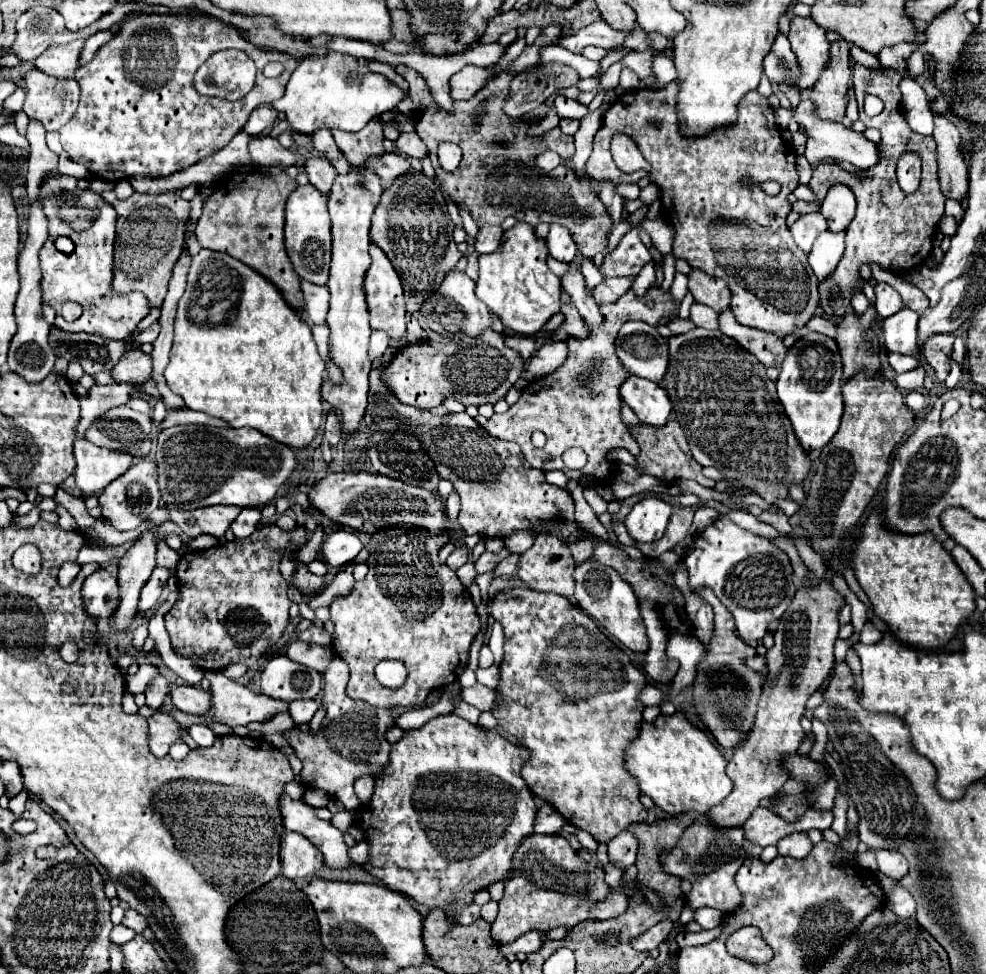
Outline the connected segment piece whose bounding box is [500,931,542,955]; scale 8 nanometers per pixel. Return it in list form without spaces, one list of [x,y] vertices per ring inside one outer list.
[[[530,931],[530,933],[526,933],[526,935],[522,935],[520,939],[516,939],[516,941],[512,941],[510,945],[502,945],[500,947],[500,951],[504,953],[504,955],[510,955],[510,953],[530,953],[530,951],[536,951],[536,947],[540,949],[540,945],[542,945],[542,937],[540,937],[540,933],[536,931]]]

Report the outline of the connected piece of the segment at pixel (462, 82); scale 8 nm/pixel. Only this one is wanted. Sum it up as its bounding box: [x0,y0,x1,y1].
[450,65,500,99]

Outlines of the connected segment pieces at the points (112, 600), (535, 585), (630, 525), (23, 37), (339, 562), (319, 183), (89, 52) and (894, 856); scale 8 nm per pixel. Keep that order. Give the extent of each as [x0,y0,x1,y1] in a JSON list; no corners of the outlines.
[[82,569,120,617],[518,535,576,597],[624,497,672,543],[12,7,76,61],[322,531,364,567],[304,159,338,193],[80,29,114,65],[876,849,908,879]]

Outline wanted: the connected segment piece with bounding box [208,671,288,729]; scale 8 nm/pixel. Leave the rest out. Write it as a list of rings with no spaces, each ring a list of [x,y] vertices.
[[[208,671],[208,681],[210,681],[210,691],[212,691],[212,711],[208,715],[210,721],[226,723],[228,727],[234,729],[238,725],[264,723],[266,719],[270,719],[278,713],[288,713],[288,703],[260,695],[260,693],[252,693],[246,685],[240,685],[240,683],[224,677],[222,671]]]

